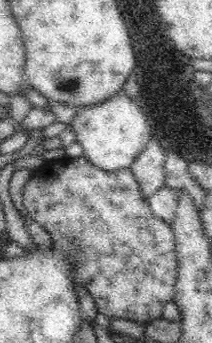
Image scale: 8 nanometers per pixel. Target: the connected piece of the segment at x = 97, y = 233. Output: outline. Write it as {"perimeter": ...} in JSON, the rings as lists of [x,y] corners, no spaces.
{"perimeter":[[[86,157],[78,159],[65,160],[60,162],[50,162],[42,168],[37,169],[32,174],[32,179],[24,186],[23,207],[26,208],[27,216],[34,222],[37,222],[51,236],[56,249],[76,249],[78,253],[79,263],[76,266],[77,282],[86,288],[86,292],[94,298],[96,302],[97,312],[108,316],[110,320],[122,318],[122,320],[130,320],[130,322],[148,323],[156,319],[162,319],[164,306],[172,301],[175,293],[176,281],[178,278],[178,259],[176,259],[176,239],[172,227],[167,222],[156,217],[149,207],[149,202],[144,199],[140,185],[136,181],[136,176],[130,169],[121,169],[113,171],[101,170],[93,166]]]}

